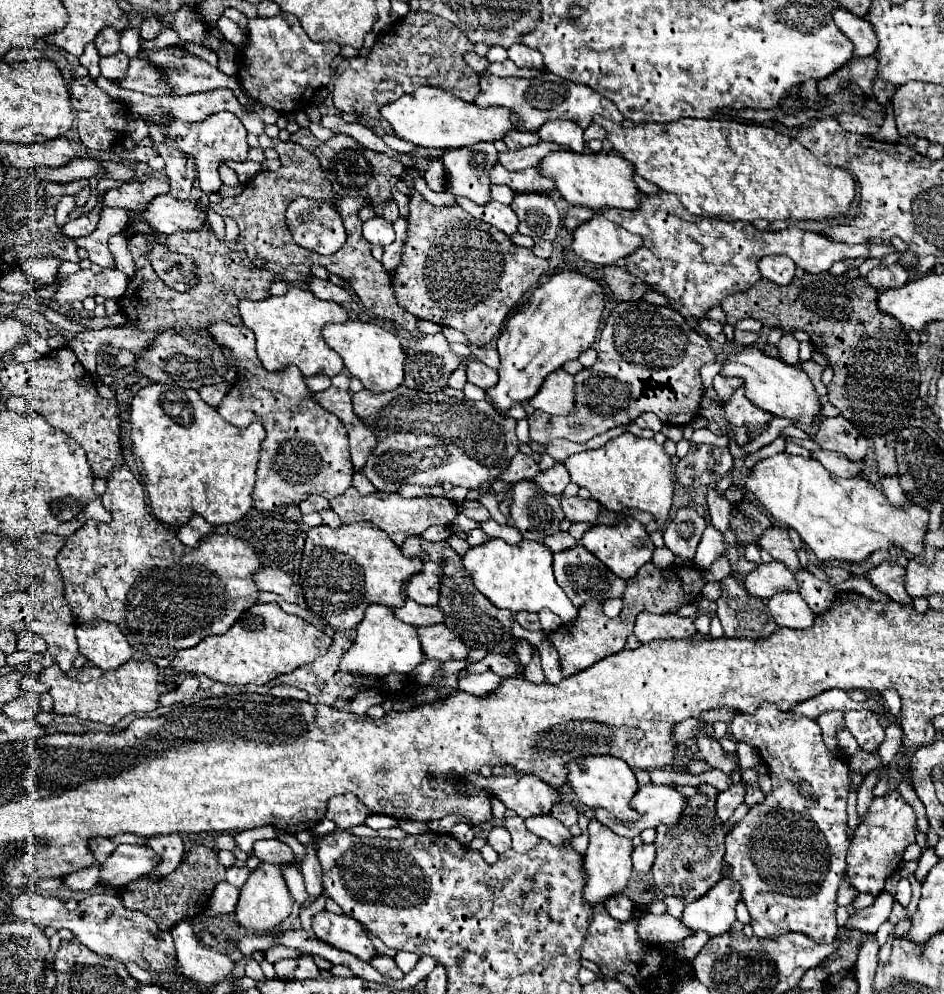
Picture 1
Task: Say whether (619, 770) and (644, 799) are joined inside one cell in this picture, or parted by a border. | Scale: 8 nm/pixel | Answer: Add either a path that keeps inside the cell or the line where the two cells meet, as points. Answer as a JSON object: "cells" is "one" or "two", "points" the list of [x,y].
{"cells":"two","points":[[631,824],[635,824],[635,821],[642,817],[642,814],[638,814],[637,810],[632,806],[632,800],[638,791],[638,786]]}

